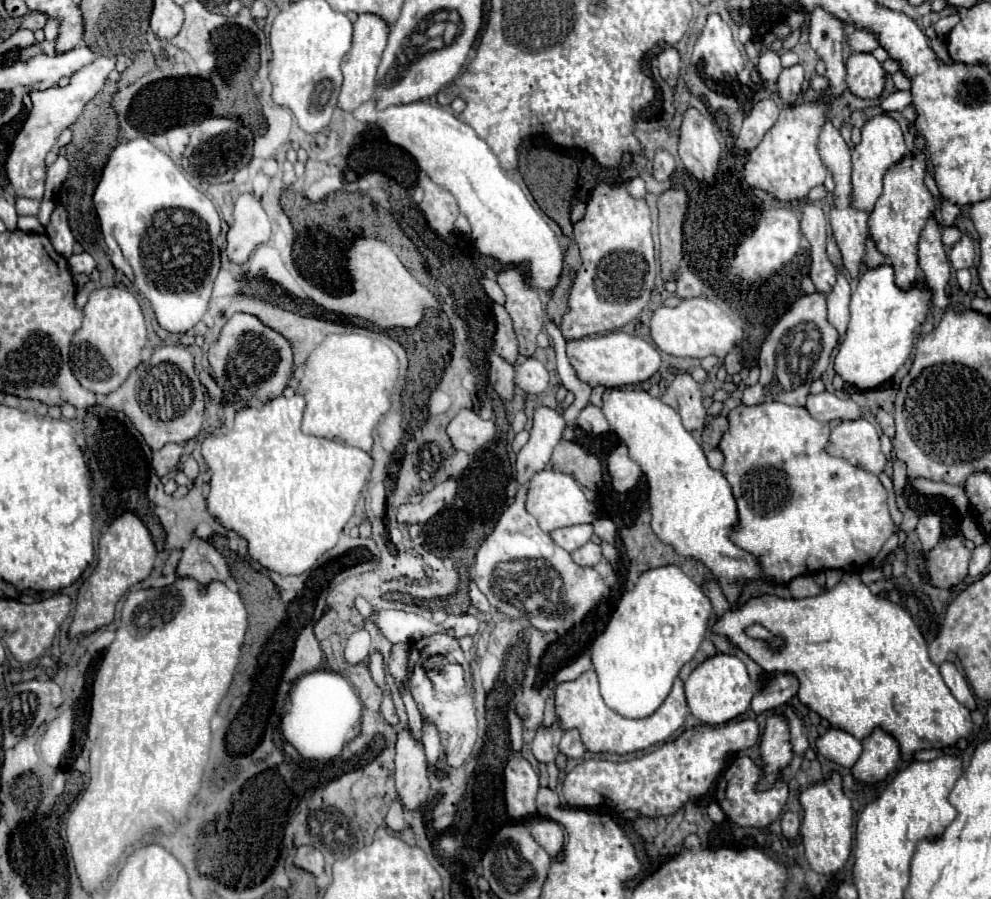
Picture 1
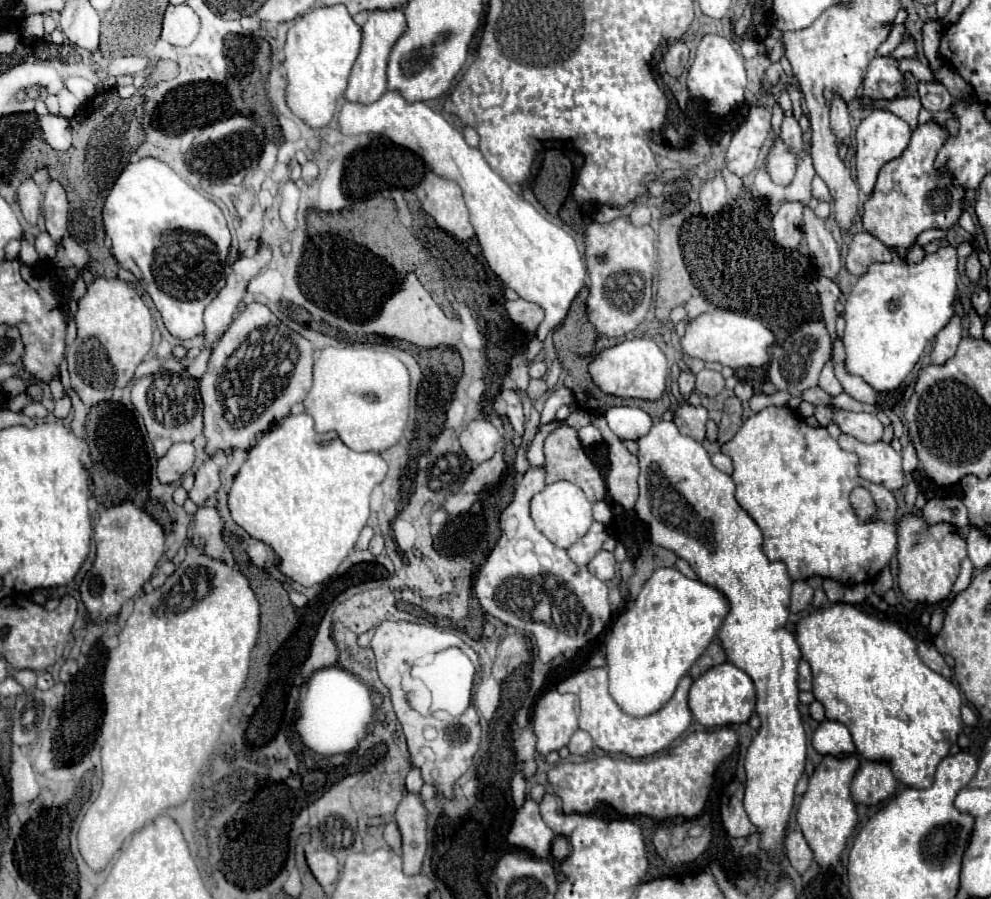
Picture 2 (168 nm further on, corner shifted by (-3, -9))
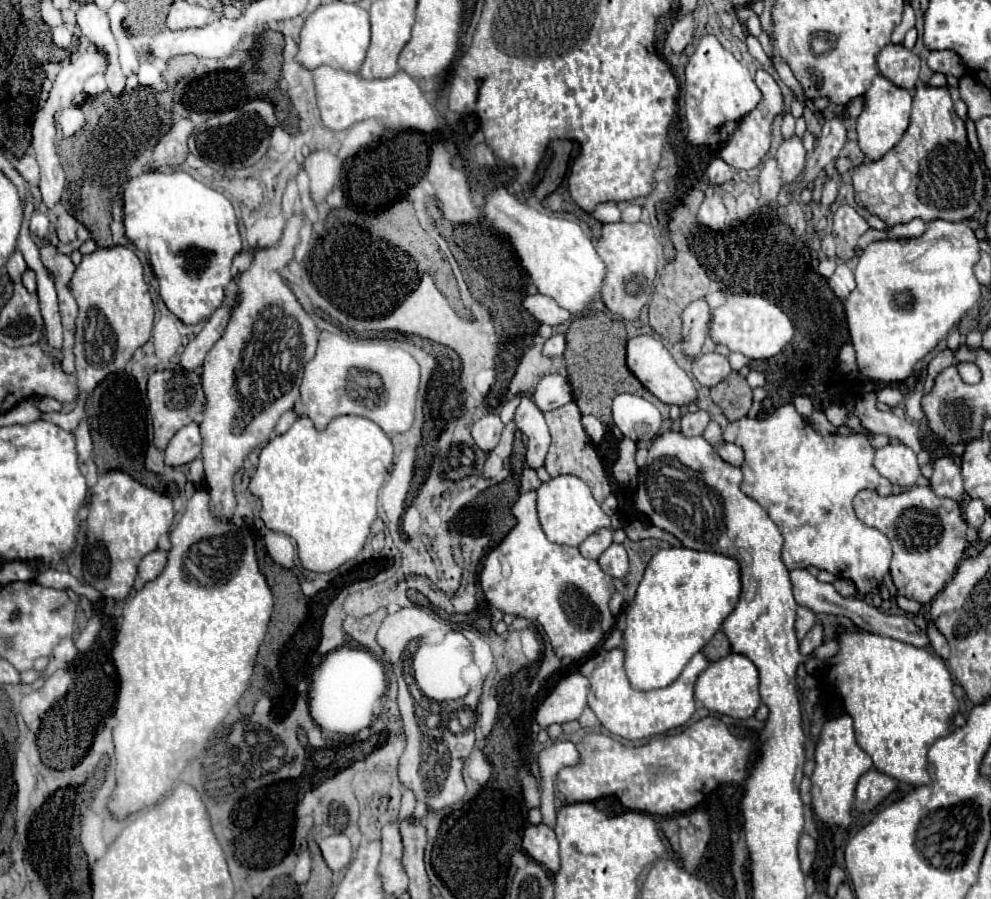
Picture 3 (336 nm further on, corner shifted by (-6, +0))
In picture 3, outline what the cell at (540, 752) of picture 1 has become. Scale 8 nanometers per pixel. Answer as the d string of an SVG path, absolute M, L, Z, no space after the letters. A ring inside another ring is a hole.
M572 672L554 688L554 692L538 708L536 714L538 724L542 728L548 728L554 722L562 724L568 720L578 720L586 706L588 692L590 692L588 678L584 678L584 674L580 672Z

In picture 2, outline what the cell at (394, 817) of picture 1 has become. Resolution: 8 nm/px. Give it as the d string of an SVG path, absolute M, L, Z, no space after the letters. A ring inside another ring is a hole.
M389 823L385 827L385 841L389 843L389 847L397 853L401 853L401 833L399 833L399 827L395 823Z

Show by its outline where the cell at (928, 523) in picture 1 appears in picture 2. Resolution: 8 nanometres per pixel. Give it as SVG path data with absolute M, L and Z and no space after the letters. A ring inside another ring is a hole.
M947 497L947 499L931 499L923 507L923 519L927 525L937 525L945 521L967 521L967 509L961 499Z

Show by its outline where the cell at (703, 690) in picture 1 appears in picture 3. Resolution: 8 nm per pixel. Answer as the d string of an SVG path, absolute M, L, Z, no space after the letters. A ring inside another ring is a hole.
M728 654L716 662L712 662L696 682L696 698L712 712L726 714L738 720L754 716L756 708L760 706L760 692L758 692L758 670L756 666L742 654Z

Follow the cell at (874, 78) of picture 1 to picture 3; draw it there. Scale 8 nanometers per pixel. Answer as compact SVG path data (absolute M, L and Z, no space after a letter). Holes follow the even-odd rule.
M888 44L878 54L878 68L896 86L912 90L918 80L920 58L902 44Z

